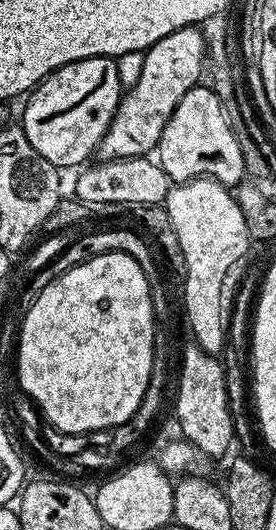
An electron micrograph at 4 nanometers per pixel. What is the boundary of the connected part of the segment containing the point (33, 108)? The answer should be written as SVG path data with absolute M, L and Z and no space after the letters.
M91 57L55 69L27 98L22 128L26 139L30 139L30 147L58 167L83 166L89 160L87 157L99 150L121 96L122 86L113 58Z

